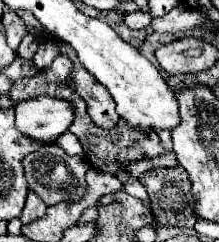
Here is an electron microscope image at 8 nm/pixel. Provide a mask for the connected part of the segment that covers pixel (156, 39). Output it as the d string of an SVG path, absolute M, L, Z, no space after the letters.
M152 32L152 34L148 34L146 36L146 40L148 40L148 46L144 46L144 56L152 62L152 58L148 56L150 52L152 52L152 56L154 56L154 52L156 52L156 48L160 48L162 44L168 44L170 40L176 40L176 38L180 38L182 34L158 34L158 32Z

